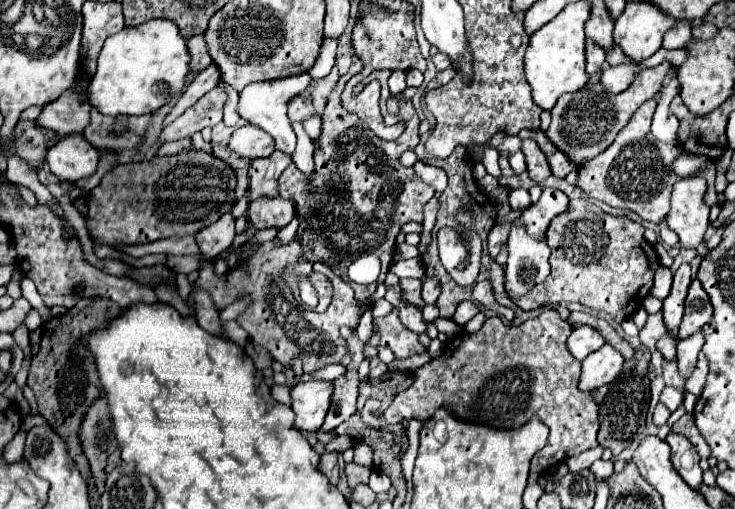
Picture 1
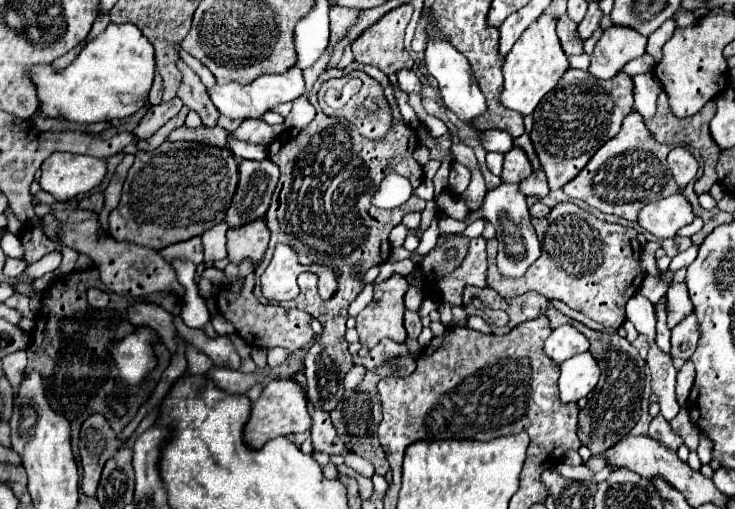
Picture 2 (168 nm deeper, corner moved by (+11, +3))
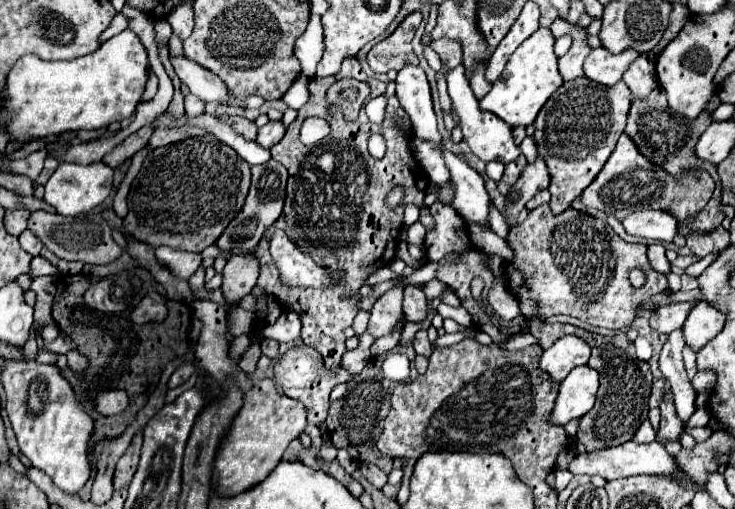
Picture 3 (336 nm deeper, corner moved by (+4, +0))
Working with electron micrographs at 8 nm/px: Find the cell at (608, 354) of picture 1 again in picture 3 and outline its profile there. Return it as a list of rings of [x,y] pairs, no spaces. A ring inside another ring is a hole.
[[[588,364],[574,368],[560,384],[556,406],[550,416],[552,424],[564,426],[572,418],[584,416],[592,408],[596,392],[598,392],[598,372]]]

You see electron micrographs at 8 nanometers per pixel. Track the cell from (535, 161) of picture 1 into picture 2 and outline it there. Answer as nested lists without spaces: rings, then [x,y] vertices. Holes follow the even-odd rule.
[[[513,147],[509,153],[505,153],[505,163],[501,173],[503,183],[521,183],[525,177],[529,177],[529,173],[531,173],[531,165],[523,149]]]

